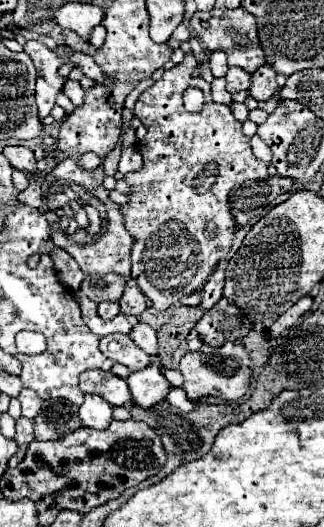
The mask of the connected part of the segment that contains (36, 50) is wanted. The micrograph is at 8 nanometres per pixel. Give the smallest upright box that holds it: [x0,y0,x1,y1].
[24,41,64,119]

